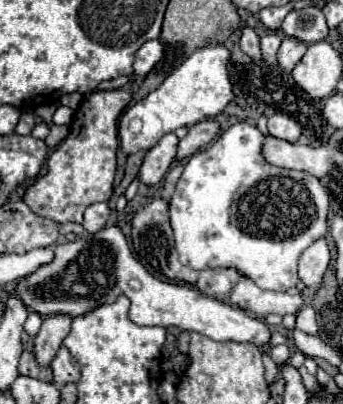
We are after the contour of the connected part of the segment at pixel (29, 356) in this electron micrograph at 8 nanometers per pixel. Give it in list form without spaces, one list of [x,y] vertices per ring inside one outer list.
[[[27,349],[21,353],[21,359],[19,359],[19,375],[41,379],[41,381],[47,381],[47,383],[53,381],[51,369],[49,367],[41,367],[37,363],[37,359],[35,359],[35,353],[27,351]]]

